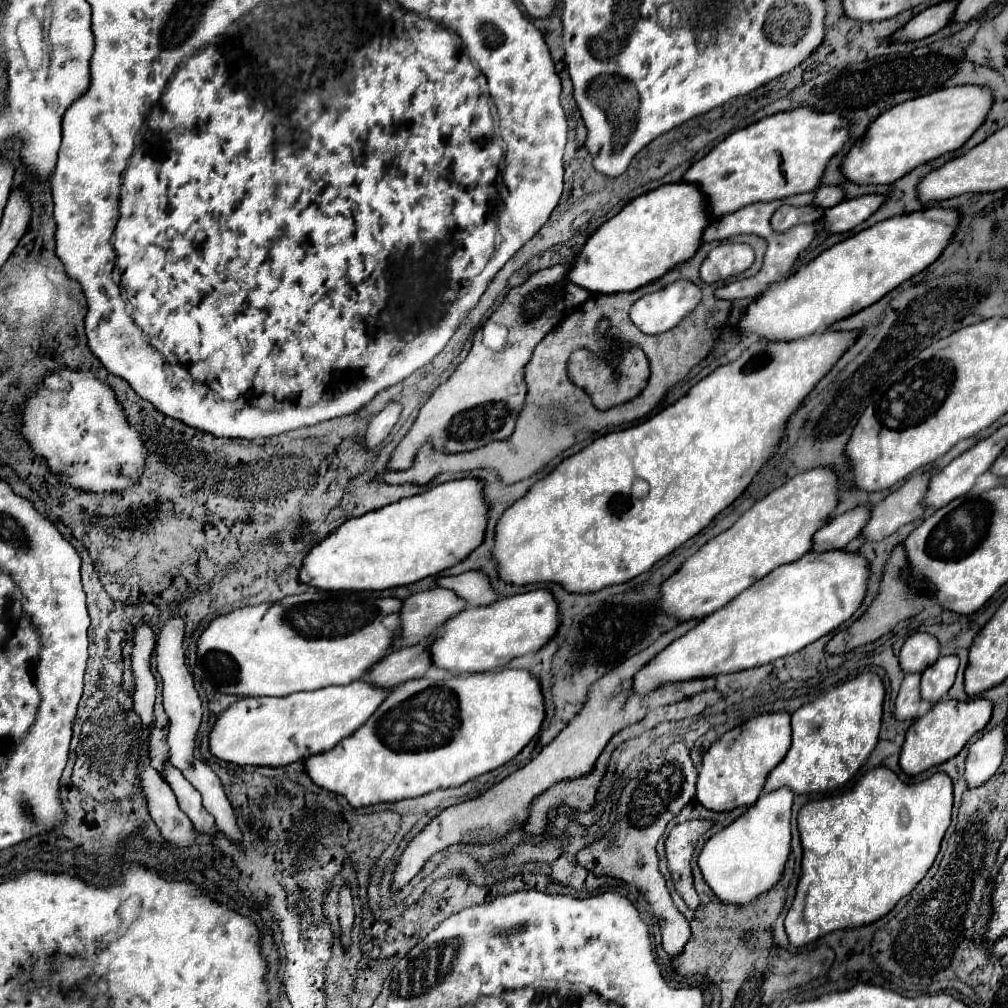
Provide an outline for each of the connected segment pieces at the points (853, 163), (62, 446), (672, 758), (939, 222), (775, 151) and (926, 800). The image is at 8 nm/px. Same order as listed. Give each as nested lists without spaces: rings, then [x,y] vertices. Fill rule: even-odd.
[[[954,86],[918,96],[890,108],[870,124],[862,142],[856,142],[844,158],[842,172],[856,184],[894,184],[920,164],[954,152],[984,124],[994,96],[986,86]]]
[[[60,368],[46,376],[20,408],[22,438],[68,486],[94,494],[114,494],[128,490],[144,474],[148,452],[140,432],[128,422],[114,390],[92,372]]]
[[[674,742],[658,758],[652,760],[652,764],[648,766],[648,770],[642,772],[642,776],[626,784],[618,800],[618,814],[614,826],[600,840],[582,848],[576,856],[578,864],[594,872],[596,876],[620,878],[628,884],[634,884],[640,892],[644,892],[646,900],[650,902],[654,914],[660,920],[662,946],[670,956],[680,954],[692,934],[686,916],[680,914],[672,902],[672,896],[666,888],[666,880],[658,868],[658,854],[654,848],[658,838],[664,834],[668,822],[690,802],[690,798],[694,798],[694,794],[696,768],[690,760],[684,742]]]
[[[926,208],[888,218],[834,244],[786,282],[778,282],[778,286],[770,286],[766,294],[758,296],[740,320],[742,334],[756,332],[766,340],[806,338],[864,310],[936,262],[956,234],[960,218],[954,208]]]
[[[810,106],[778,112],[730,134],[708,156],[692,164],[684,180],[698,184],[702,188],[714,216],[724,216],[728,212],[734,212],[754,202],[766,202],[766,200],[786,198],[786,196],[794,196],[802,192],[814,192],[822,184],[822,176],[828,162],[832,160],[832,156],[836,156],[844,148],[848,136],[850,136],[850,122],[834,112],[822,112]]]
[[[886,766],[870,768],[856,780],[850,790],[836,796],[810,800],[798,814],[798,830],[802,838],[804,858],[802,874],[796,886],[794,902],[786,914],[784,926],[790,944],[804,946],[816,938],[842,930],[876,922],[888,914],[896,902],[908,896],[914,886],[930,870],[952,816],[952,780],[944,772],[936,772],[918,784],[904,784]]]

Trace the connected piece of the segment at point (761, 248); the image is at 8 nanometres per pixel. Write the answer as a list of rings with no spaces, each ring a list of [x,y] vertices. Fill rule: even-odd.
[[[744,236],[744,238],[742,238],[742,242],[750,244],[750,246],[754,248],[754,252],[756,252],[756,260],[762,260],[762,258],[764,258],[766,242],[764,242],[762,238],[758,238],[758,236]]]

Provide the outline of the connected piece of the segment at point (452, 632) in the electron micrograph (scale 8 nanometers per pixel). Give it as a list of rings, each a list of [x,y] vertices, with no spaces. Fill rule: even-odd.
[[[532,590],[506,596],[490,606],[468,606],[444,626],[444,632],[430,640],[432,662],[444,670],[486,672],[506,666],[510,660],[540,650],[560,628],[560,608],[548,590]]]

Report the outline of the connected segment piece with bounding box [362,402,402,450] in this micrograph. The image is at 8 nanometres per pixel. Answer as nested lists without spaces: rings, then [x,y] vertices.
[[[390,402],[378,416],[374,416],[364,432],[364,446],[366,450],[374,450],[376,446],[380,446],[392,432],[394,424],[398,422],[402,406],[398,402]]]

